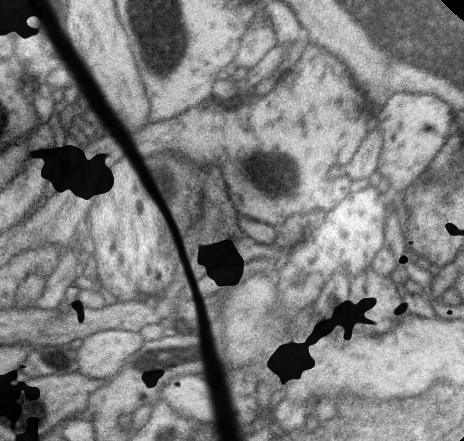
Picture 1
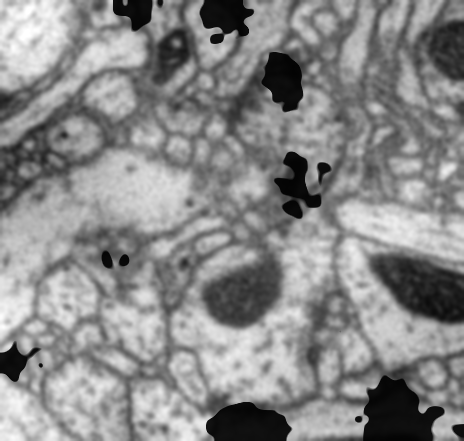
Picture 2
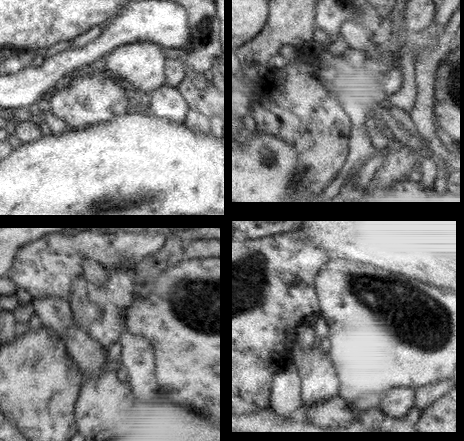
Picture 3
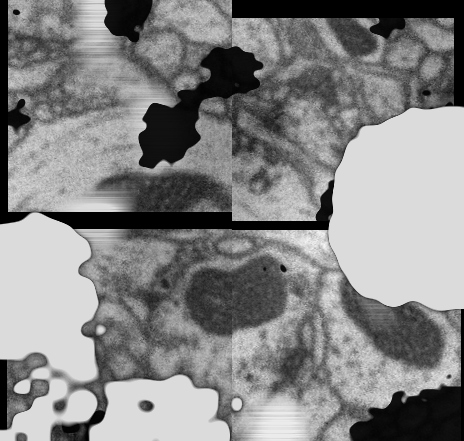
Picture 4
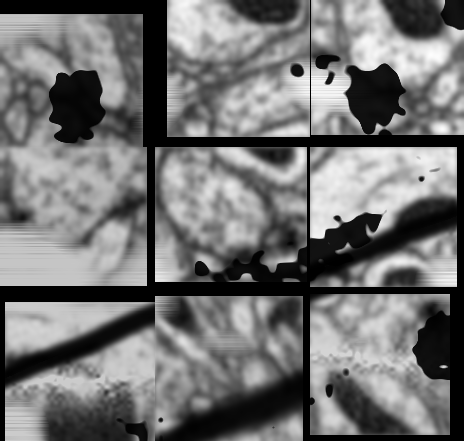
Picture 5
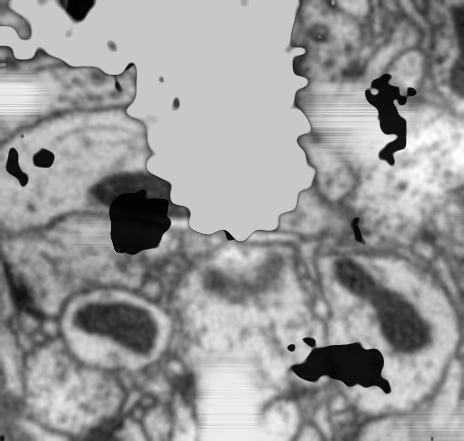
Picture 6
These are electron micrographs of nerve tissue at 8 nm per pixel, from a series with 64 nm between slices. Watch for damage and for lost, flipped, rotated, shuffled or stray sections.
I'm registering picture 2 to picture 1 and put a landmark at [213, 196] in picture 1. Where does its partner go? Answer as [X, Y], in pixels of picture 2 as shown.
[251, 233]

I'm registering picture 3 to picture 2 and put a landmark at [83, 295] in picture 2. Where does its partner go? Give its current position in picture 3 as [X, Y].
[57, 264]

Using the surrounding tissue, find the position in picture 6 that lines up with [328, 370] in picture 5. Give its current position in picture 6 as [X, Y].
[335, 259]

